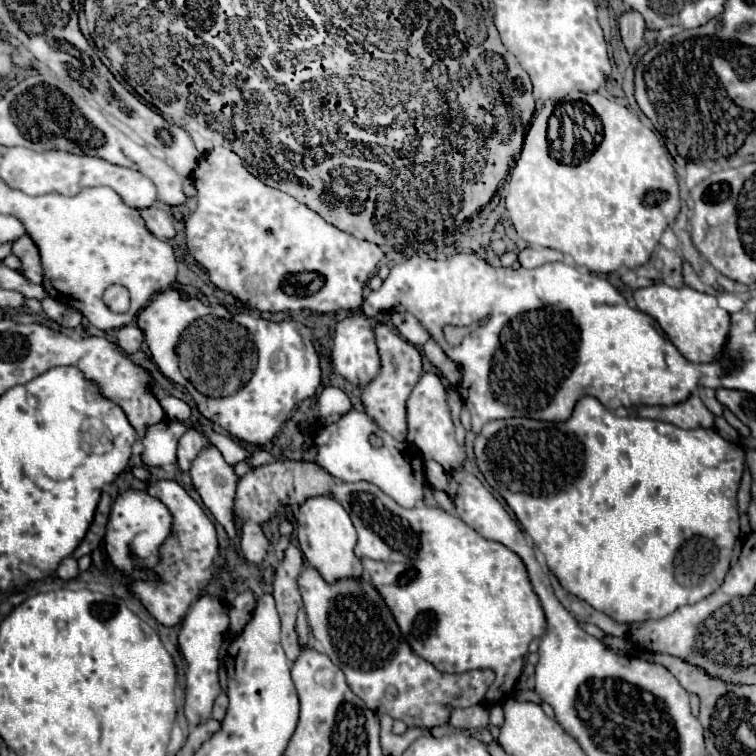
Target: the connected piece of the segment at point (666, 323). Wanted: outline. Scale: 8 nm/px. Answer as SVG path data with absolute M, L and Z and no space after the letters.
M654 284L648 288L640 288L634 292L634 300L638 304L638 310L650 314L662 330L668 334L672 344L680 350L680 354L690 362L702 362L710 364L716 360L728 344L728 332L730 332L730 314L718 306L716 296L696 292L688 286L682 288L670 288L666 284Z

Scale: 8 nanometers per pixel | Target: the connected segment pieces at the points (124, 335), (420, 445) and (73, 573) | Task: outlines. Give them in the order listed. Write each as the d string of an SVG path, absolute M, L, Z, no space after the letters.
M128 324L128 326L120 328L120 332L118 332L118 346L120 346L124 352L132 354L132 352L140 350L142 342L144 342L144 334L142 334L142 330L140 330L138 326Z
M422 374L422 378L414 386L406 402L406 408L408 408L408 438L406 440L420 450L422 458L438 462L446 472L456 472L464 468L464 454L458 442L454 440L454 424L450 418L442 380L436 374Z
M72 556L64 558L64 560L58 564L58 568L54 570L54 576L56 576L56 578L62 578L62 580L78 578L78 574L80 574L80 570L78 570L78 562L76 562Z

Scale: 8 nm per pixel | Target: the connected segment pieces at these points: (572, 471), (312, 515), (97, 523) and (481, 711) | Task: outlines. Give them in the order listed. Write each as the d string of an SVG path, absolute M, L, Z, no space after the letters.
M584 396L578 400L574 414L566 422L536 422L528 418L508 418L508 420L488 422L474 440L474 456L476 456L476 464L482 476L514 510L518 522L522 524L526 534L534 540L536 548L544 554L550 572L560 580L562 588L574 594L576 598L588 602L598 612L608 614L612 620L620 624L664 618L684 604L700 602L702 598L710 596L712 592L720 588L730 568L732 548L740 534L736 492L738 492L742 470L744 470L744 450L738 444L724 440L714 428L682 430L682 428L676 428L674 424L666 424L658 420L618 418L610 410L606 410L596 398Z
M310 498L300 506L300 512L296 516L298 522L298 542L300 550L304 552L308 564L324 576L330 584L342 578L360 578L362 576L362 564L354 556L354 546L356 546L356 530L352 526L352 520L348 512L334 502L332 498Z
M104 492L104 494L102 494L102 500L100 500L100 504L98 504L94 522L92 522L92 526L90 526L90 530L88 530L88 534L84 536L84 540L80 542L80 546L78 546L76 552L72 554L76 560L82 558L82 556L86 556L86 554L92 554L92 552L100 546L100 542L102 542L102 538L104 538L104 530L106 530L108 516L110 516L110 504L112 504L112 500L110 500L110 496Z
M476 704L472 708L452 708L450 712L450 726L456 730L472 728L472 730L486 730L490 724L488 706Z

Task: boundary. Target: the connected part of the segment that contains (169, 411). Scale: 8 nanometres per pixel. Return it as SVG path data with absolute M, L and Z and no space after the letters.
M154 390L154 394L158 396L158 400L160 400L160 404L164 406L166 416L168 416L170 420L180 420L180 422L190 420L190 406L188 406L188 404L184 404L182 400L178 400L178 398L174 398L174 396L160 396L156 390Z

